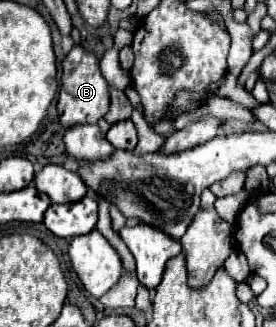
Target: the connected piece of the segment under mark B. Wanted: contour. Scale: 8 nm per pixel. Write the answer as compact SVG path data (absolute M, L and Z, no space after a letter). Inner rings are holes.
M76 44L62 62L62 86L58 94L58 116L64 128L72 124L96 124L110 108L108 82L100 72L100 62L94 52Z

